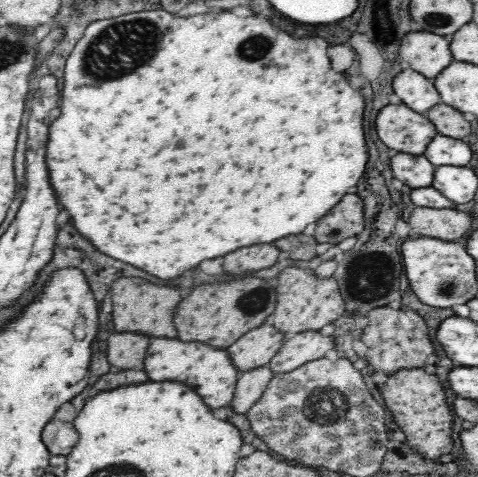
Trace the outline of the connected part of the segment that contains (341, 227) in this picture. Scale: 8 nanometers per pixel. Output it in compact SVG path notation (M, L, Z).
M345 195L315 227L317 244L329 243L337 246L348 237L356 237L365 229L364 207L361 197Z

